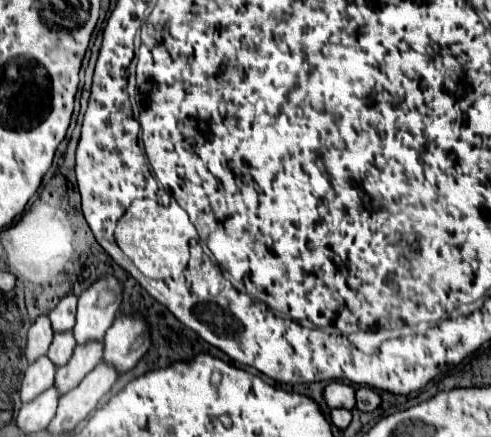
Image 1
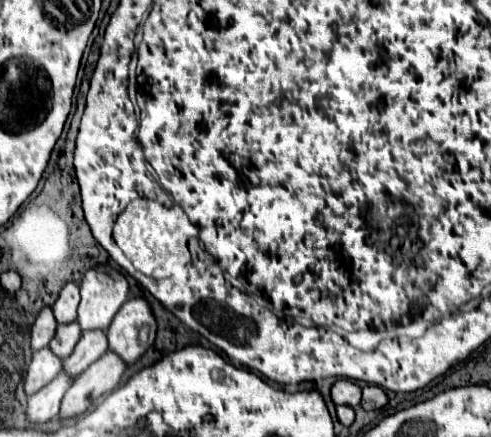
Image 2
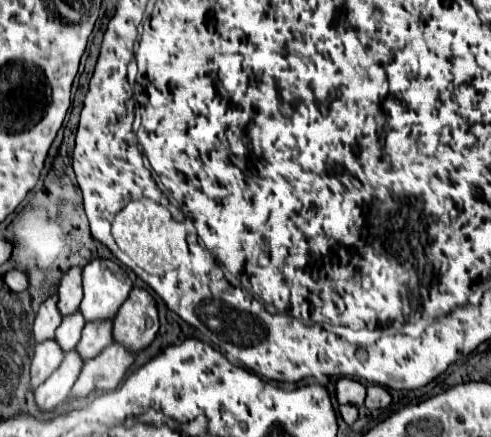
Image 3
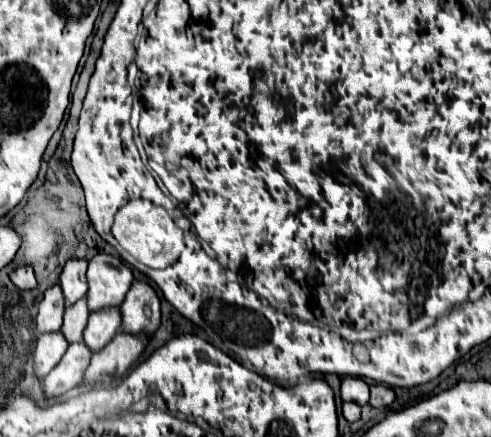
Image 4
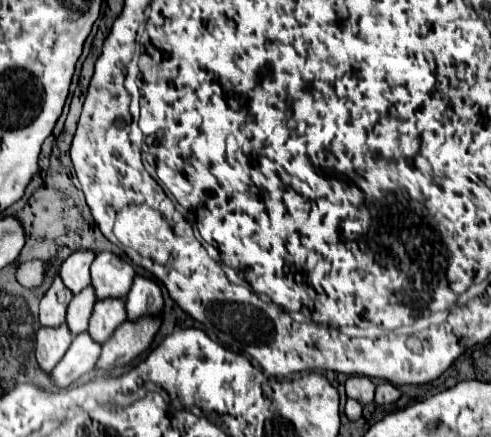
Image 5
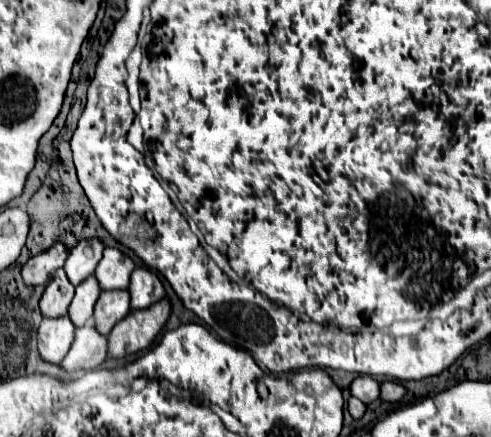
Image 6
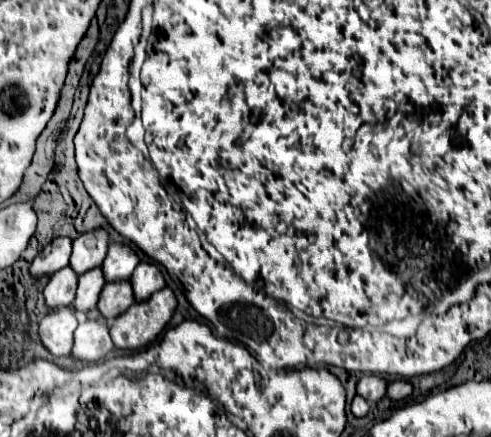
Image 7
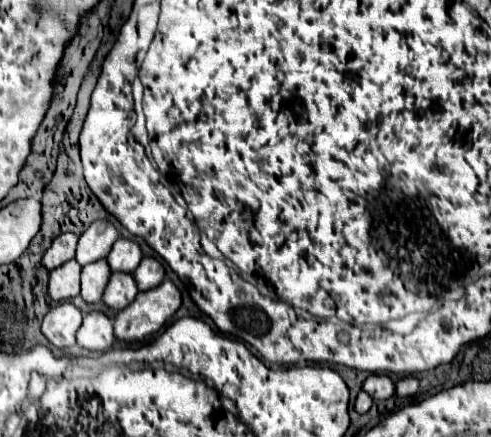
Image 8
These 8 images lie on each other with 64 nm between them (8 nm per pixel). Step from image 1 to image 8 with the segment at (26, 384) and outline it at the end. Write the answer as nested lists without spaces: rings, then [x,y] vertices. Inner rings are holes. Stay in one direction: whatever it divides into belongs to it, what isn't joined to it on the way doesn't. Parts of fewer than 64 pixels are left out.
[[[70,300],[54,306],[42,320],[42,332],[56,348],[70,348],[76,342],[76,332],[82,324],[82,310]]]

